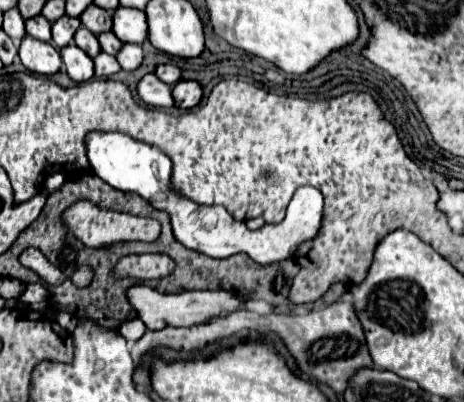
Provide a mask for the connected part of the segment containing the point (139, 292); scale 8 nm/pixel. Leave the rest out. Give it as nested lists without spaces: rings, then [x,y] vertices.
[[[136,286],[128,290],[128,298],[132,298],[132,304],[136,306],[138,318],[146,324],[148,330],[162,330],[166,326],[192,326],[206,322],[212,316],[218,316],[222,312],[232,312],[240,306],[244,306],[242,300],[236,298],[236,294],[228,292],[180,292],[180,294],[160,294],[148,286]]]

